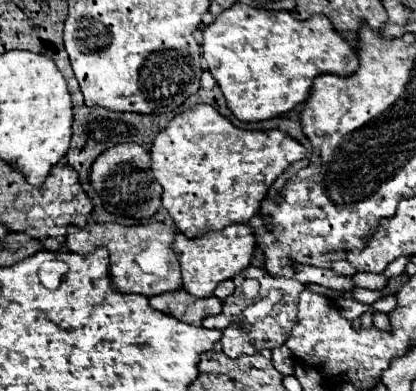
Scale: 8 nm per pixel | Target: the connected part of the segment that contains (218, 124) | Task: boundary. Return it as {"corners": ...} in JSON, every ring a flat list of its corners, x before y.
{"corners":[[194,105,192,109,176,115,168,127,156,137,156,143,150,151,152,155,152,173,162,185,162,205,176,223,178,231,186,237,202,237,208,231,222,231,234,223,248,223,260,203,264,201,270,185,278,175,282,175,294,161,306,157,306,149,284,135,282,131,240,131,226,117,222,117,210,105]]}

